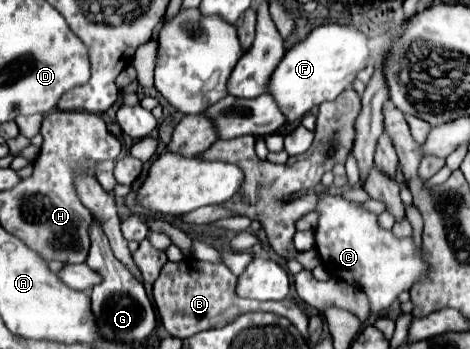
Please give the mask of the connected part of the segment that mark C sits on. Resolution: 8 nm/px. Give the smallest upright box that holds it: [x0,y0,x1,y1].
[315,194,427,312]

